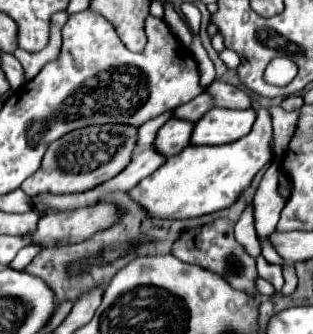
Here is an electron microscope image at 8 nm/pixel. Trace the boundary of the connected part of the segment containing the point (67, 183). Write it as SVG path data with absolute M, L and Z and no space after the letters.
M96 125L76 129L50 143L40 169L22 183L22 191L30 197L38 193L80 193L118 175L128 163L136 143L136 127L130 125Z

